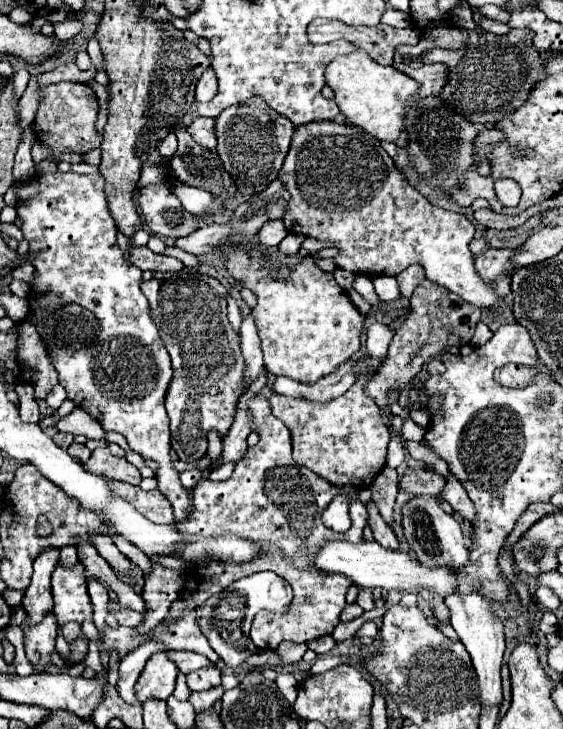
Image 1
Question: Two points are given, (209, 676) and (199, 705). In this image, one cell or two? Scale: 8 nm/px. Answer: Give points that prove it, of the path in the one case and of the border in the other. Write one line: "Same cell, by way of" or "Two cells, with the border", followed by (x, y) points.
Two cells, with the border (191, 692), (204, 692), (221, 686)

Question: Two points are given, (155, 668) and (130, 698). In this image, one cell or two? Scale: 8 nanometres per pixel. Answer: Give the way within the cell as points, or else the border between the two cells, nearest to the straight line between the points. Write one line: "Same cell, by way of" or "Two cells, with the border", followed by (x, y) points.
Two cells, with the border (143, 704), (136, 695), (136, 683), (148, 659), (155, 652), (167, 650)

